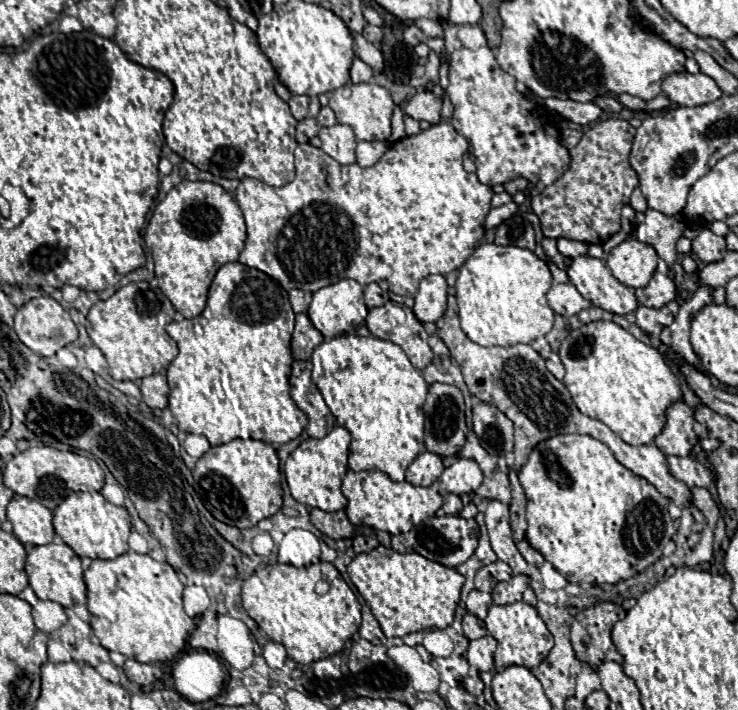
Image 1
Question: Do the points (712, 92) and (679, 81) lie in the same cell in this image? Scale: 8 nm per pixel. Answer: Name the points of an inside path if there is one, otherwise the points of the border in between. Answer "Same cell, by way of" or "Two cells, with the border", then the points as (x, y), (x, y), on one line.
Same cell, by way of (708, 86)

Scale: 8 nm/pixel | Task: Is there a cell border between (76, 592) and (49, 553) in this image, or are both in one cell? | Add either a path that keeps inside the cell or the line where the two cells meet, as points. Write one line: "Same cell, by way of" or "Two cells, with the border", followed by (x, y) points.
Same cell, by way of (75, 589), (58, 580)

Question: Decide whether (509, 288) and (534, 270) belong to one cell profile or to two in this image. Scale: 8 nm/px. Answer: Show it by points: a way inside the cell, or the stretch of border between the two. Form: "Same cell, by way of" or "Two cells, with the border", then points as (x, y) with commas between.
Same cell, by way of (516, 284)

